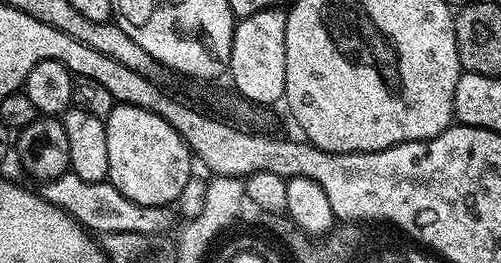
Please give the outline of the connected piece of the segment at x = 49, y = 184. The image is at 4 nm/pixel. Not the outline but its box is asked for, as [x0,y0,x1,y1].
[40,172,171,235]

